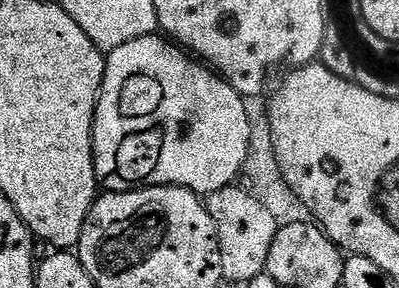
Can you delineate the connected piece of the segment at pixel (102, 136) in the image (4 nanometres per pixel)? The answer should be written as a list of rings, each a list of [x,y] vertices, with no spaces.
[[[160,33],[139,36],[139,40],[131,40],[131,44],[123,44],[108,51],[101,98],[97,102],[93,121],[93,159],[98,183],[102,187],[112,188],[119,194],[128,190],[143,190],[146,186],[182,186],[184,190],[191,190],[198,196],[208,196],[234,185],[242,177],[245,162],[253,145],[255,126],[254,123],[249,123],[249,110],[245,106],[248,106],[246,99],[242,98],[239,92],[235,92],[230,82],[225,81],[220,74],[202,64],[196,57],[190,56],[176,42]]]

